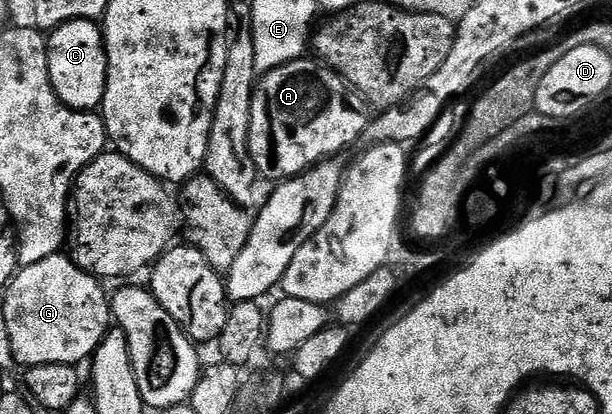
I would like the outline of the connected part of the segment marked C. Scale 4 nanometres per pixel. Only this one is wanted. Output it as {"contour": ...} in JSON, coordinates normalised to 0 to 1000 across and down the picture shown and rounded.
{"contour":[[[123,46],[77,87],[78,174],[88,225],[116,268],[155,271],[168,251],[176,193],[170,77],[149,46]]]}

